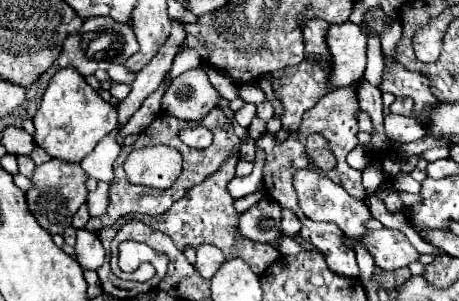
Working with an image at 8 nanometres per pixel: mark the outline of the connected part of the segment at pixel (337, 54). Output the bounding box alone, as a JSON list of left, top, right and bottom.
[328,22,368,86]

